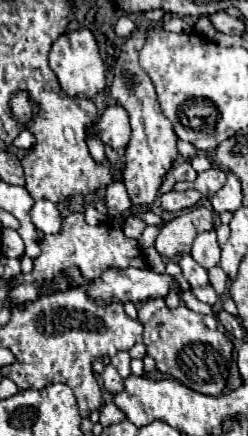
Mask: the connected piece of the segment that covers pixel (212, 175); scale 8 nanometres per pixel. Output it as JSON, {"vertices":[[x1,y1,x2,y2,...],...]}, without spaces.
{"vertices":[[213,166,211,170,201,172,195,182,177,182,177,184,173,186,173,190,175,190,175,192,185,192,185,190,189,190,189,188,195,188,195,190,203,192,205,198,209,198,209,196,213,196,213,194,225,184,225,180,227,180,227,174,225,174,221,168]]}

